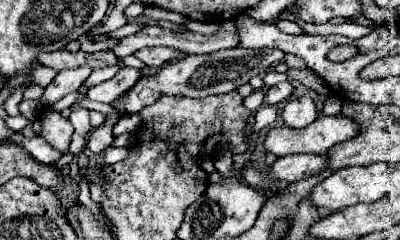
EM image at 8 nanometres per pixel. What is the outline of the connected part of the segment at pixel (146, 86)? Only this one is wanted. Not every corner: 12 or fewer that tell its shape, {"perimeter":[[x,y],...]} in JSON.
{"perimeter":[[277,47],[167,63],[111,103],[139,113],[159,95],[231,93],[283,59]]}

